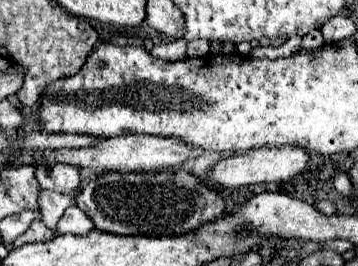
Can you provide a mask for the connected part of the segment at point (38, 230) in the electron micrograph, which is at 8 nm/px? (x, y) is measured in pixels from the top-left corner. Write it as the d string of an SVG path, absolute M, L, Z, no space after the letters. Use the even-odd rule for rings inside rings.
M34 222L34 242L38 242L38 240L46 242L46 240L52 240L54 236L56 236L56 230L46 228L42 222Z

